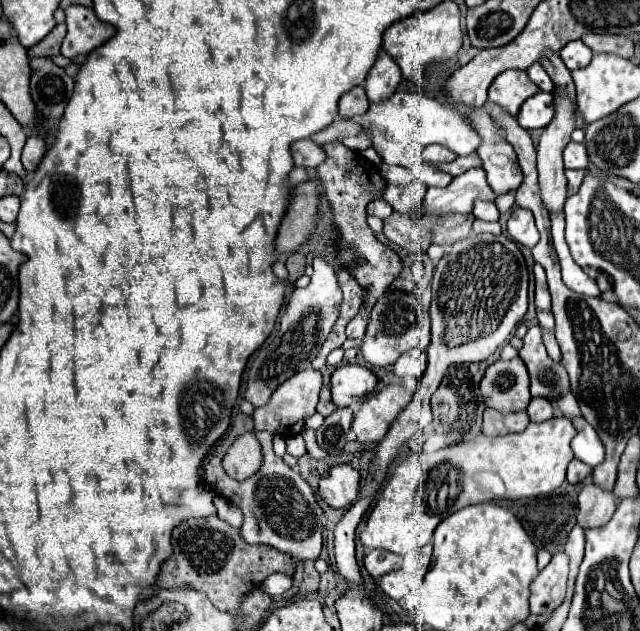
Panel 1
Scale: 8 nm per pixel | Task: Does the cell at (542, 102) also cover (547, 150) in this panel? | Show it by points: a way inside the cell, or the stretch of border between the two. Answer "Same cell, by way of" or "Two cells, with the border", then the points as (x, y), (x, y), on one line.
Two cells, with the border (542, 130), (546, 128), (546, 126), (548, 126), (548, 124), (550, 124), (550, 122), (552, 122), (552, 120), (554, 119), (555, 104), (553, 93)

